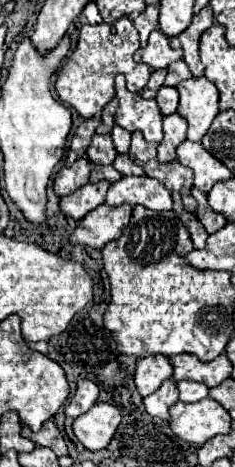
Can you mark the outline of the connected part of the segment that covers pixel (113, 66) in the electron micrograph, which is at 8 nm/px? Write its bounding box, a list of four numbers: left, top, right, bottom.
[55,17,139,119]

